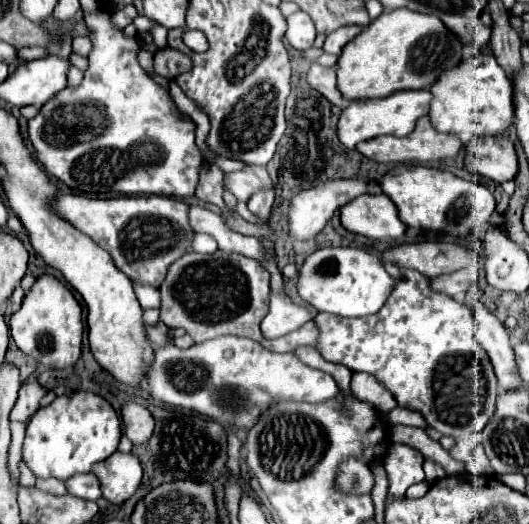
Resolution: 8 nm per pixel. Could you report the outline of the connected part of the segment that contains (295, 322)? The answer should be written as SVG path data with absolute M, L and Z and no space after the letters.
M284 291L270 293L270 311L262 321L262 335L266 339L276 339L286 333L298 331L310 319L312 313L306 307L294 303Z

